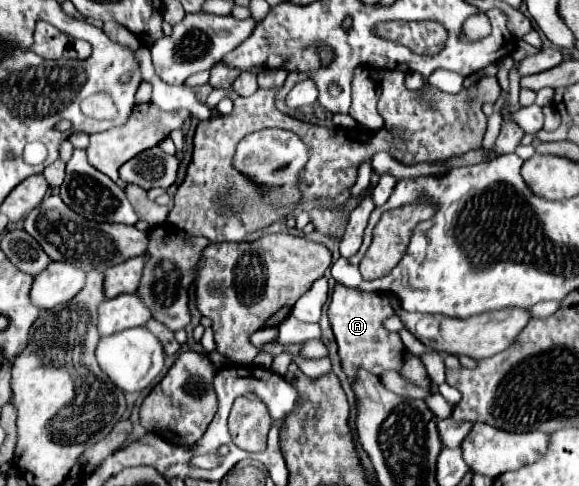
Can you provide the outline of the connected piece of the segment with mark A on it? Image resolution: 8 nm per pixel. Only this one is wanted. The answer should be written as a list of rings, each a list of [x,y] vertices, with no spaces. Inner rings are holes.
[[[336,283],[330,305],[328,305],[328,319],[332,323],[332,329],[334,329],[334,335],[338,341],[342,369],[350,381],[356,379],[356,371],[360,367],[364,367],[366,371],[370,371],[378,377],[384,371],[400,369],[400,355],[404,349],[400,335],[386,331],[382,325],[382,321],[392,315],[394,315],[394,309],[390,305],[388,295],[368,293],[368,291],[360,291],[360,289],[352,289],[342,283]]]

